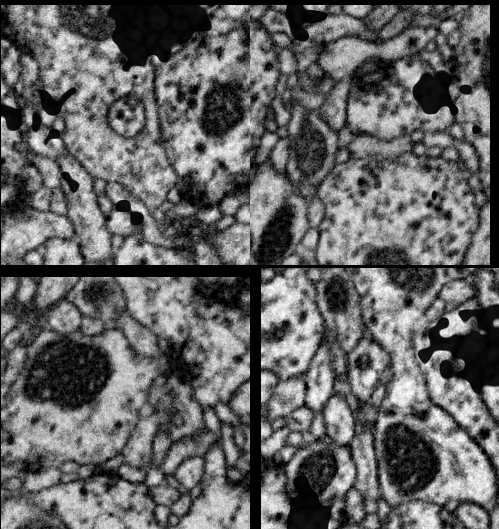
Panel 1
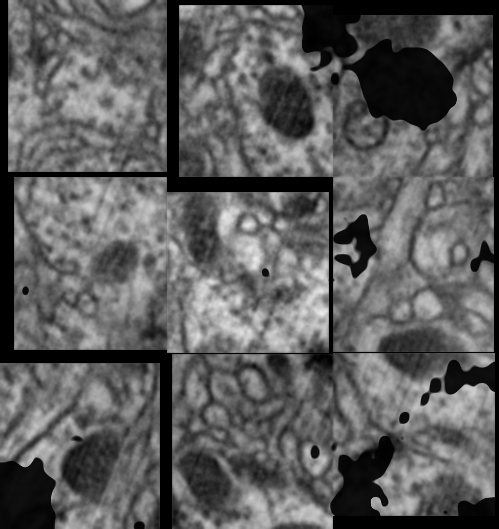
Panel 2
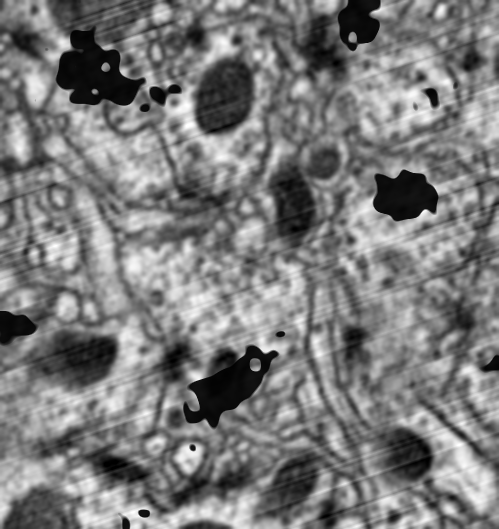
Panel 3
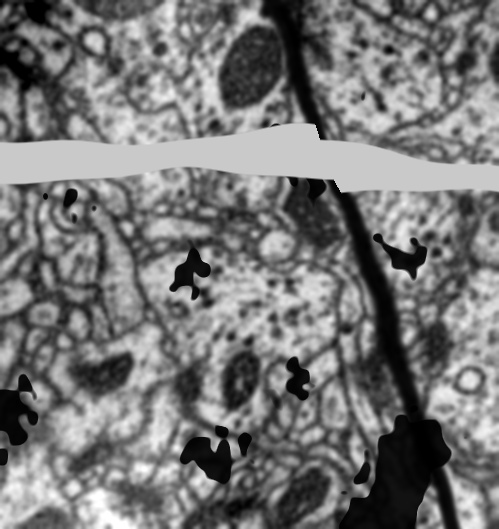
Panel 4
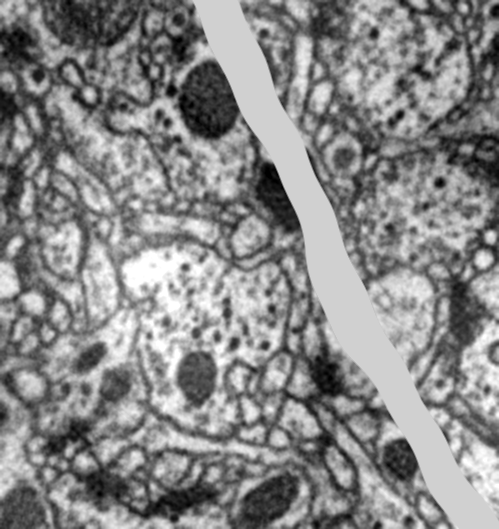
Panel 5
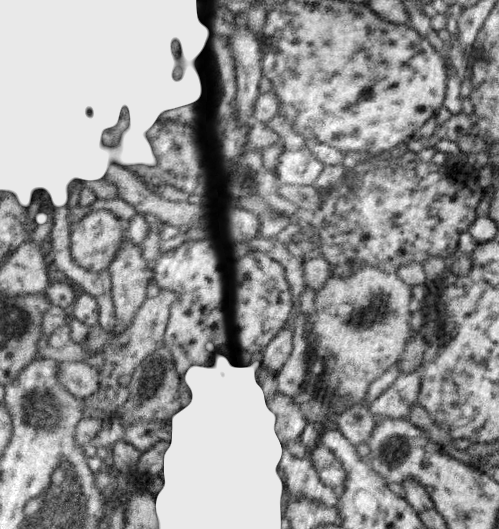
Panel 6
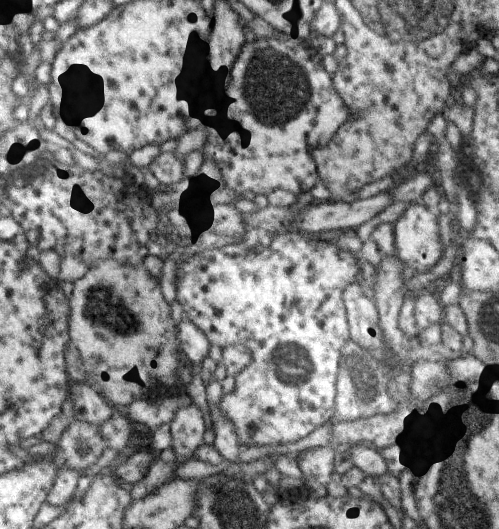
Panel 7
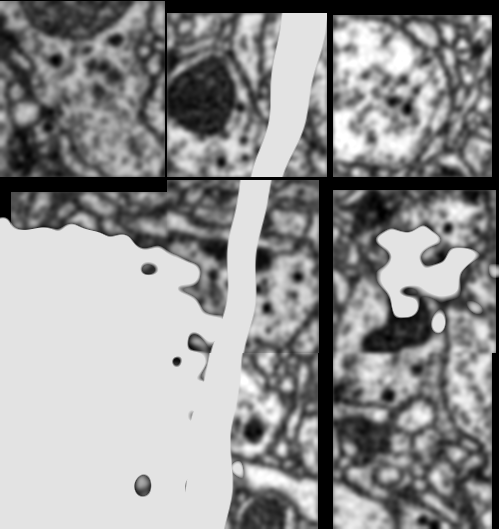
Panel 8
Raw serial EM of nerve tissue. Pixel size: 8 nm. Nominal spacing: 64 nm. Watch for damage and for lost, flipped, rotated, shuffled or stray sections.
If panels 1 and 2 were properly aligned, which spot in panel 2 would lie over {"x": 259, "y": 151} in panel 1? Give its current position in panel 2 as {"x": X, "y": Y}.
{"x": 241, "y": 152}

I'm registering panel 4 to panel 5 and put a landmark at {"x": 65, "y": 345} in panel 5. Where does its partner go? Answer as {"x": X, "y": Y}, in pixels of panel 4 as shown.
{"x": 89, "y": 356}

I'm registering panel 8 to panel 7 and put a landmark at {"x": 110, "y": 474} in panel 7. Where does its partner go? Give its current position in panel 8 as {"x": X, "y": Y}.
{"x": 397, "y": 477}

